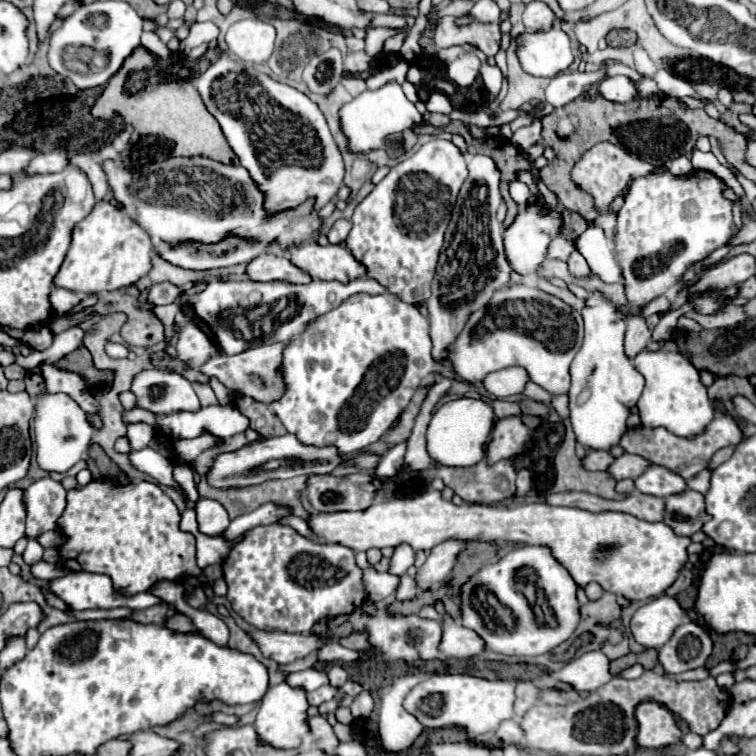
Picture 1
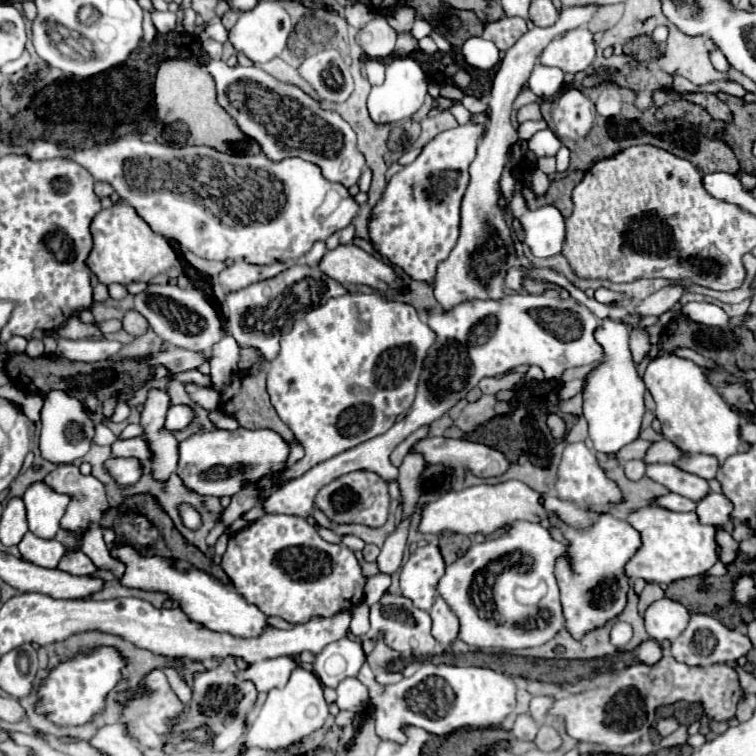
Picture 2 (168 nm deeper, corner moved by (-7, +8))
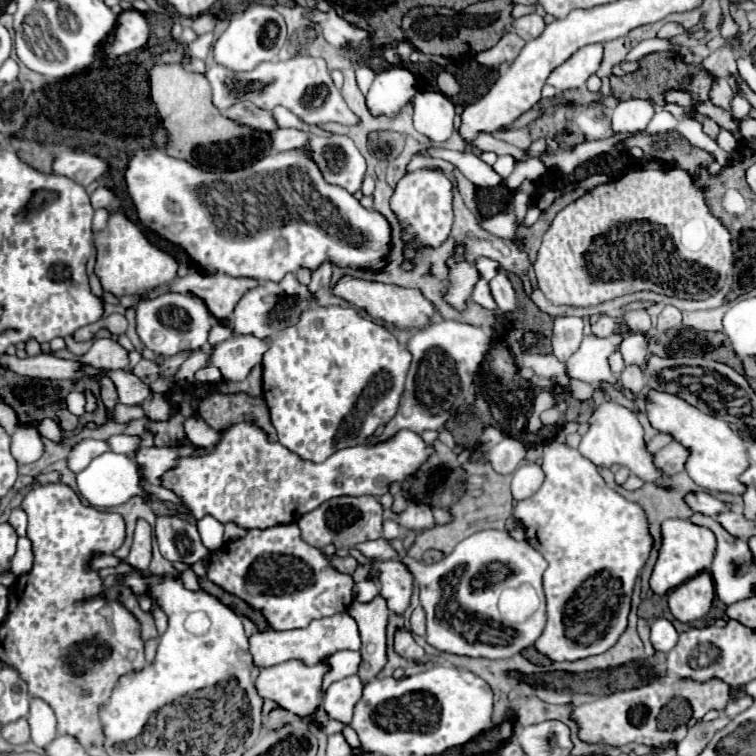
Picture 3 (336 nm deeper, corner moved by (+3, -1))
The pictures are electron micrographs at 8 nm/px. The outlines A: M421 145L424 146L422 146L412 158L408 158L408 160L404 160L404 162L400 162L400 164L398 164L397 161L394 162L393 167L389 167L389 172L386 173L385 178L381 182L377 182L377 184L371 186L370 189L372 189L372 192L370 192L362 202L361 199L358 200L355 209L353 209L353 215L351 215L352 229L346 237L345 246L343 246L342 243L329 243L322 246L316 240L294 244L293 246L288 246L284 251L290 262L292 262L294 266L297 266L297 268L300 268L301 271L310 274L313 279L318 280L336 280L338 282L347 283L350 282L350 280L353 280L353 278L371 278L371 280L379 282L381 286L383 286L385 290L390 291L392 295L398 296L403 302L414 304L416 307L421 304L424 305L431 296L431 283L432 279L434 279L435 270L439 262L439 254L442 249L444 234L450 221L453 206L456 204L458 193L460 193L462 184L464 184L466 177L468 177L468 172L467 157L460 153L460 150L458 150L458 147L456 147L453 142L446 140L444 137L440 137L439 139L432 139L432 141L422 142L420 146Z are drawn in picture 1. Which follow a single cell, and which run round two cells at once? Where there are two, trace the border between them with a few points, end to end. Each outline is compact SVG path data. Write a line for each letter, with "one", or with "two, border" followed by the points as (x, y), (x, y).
A: two, border (346, 246), (349, 253), (365, 268), (365, 276)

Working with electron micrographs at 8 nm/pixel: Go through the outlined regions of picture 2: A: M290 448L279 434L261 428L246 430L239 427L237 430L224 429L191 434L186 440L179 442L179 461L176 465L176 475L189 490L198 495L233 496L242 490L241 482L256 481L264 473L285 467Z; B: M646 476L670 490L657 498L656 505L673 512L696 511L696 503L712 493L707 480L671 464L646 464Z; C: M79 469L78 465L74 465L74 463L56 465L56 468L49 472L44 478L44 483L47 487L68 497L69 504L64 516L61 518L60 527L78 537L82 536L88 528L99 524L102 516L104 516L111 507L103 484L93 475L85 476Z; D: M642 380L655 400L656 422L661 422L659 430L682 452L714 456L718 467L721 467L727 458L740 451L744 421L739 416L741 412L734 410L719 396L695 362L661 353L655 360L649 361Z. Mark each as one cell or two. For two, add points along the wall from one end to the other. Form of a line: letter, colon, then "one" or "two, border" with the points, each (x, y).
A: one
B: two, border (670, 492), (673, 491), (684, 495), (695, 503)
C: one
D: one

